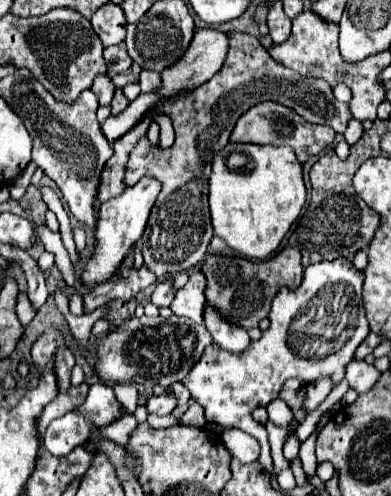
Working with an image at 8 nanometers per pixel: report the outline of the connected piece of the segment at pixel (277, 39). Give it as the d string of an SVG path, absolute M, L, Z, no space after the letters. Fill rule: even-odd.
M275 2L269 10L267 16L267 26L269 26L269 34L273 38L273 44L283 44L289 34L291 34L291 18L285 14L283 4Z

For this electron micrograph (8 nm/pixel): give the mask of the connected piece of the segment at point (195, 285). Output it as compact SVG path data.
M193 272L189 282L177 290L175 300L171 302L171 310L175 316L185 316L197 324L203 322L203 308L207 304L205 298L207 278L203 272Z

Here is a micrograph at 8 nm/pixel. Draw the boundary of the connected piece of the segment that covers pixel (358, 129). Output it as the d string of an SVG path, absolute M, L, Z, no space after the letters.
M351 118L349 124L347 124L347 130L345 130L345 140L349 144L355 144L361 138L361 134L363 134L363 124L357 122L355 118Z

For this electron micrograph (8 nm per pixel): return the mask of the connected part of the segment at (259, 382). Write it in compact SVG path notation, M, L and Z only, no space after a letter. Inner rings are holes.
M349 258L311 264L305 268L303 282L297 290L279 290L269 314L271 328L263 332L257 342L251 342L251 350L231 354L213 344L203 352L201 362L197 362L183 380L191 398L203 406L207 422L239 428L261 442L259 462L263 462L271 474L273 464L267 432L249 414L275 400L289 378L309 384L327 376L333 386L345 378L347 364L355 358L357 346L371 332L361 294L363 272L357 270ZM303 336L317 336L327 342L303 342Z

